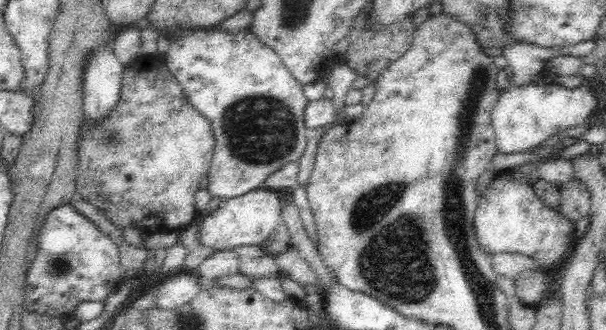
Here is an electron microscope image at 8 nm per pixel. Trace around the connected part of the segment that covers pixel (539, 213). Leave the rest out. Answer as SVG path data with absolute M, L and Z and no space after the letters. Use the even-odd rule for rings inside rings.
M506 172L495 175L485 193L478 198L473 219L477 244L490 256L498 253L530 255L541 267L552 268L568 255L577 240L573 222L560 211L547 207L535 196L533 186L512 181Z

